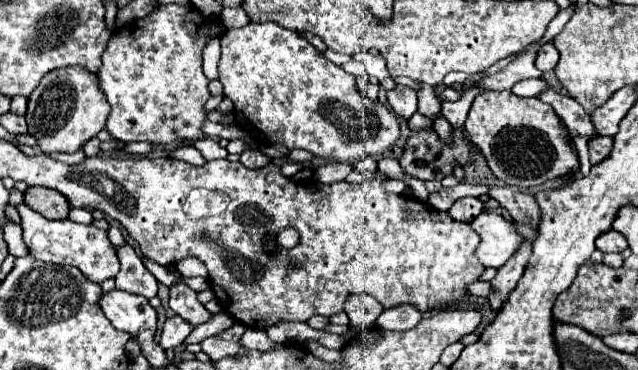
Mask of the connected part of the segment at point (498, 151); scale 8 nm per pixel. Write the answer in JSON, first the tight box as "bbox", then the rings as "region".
{"bbox":[464,91,578,189],"region":[[[512,91],[480,93],[464,125],[470,141],[482,151],[492,173],[506,185],[528,189],[562,177],[566,171],[578,171],[568,131],[554,109],[534,97],[518,97]]]}

